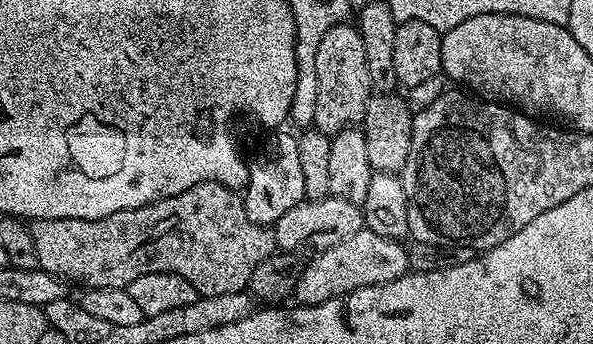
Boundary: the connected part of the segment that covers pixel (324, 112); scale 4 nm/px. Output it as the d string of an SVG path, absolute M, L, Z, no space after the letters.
M353 24L333 26L319 40L316 51L316 107L312 125L330 136L340 132L347 126L360 123L365 117L365 109L374 93L371 76L367 76L367 51L363 48L361 33Z

